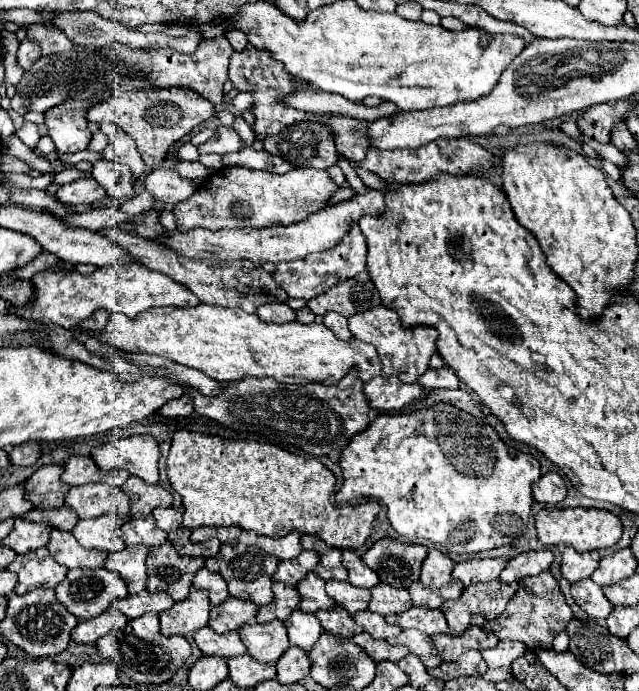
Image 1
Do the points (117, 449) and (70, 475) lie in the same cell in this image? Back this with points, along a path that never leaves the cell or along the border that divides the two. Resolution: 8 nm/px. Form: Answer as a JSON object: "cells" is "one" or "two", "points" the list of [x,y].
{"cells":"two","points":[[87,454],[90,457],[92,457],[94,463],[96,463],[96,465],[98,465],[100,469],[125,469],[129,473],[129,476]]}

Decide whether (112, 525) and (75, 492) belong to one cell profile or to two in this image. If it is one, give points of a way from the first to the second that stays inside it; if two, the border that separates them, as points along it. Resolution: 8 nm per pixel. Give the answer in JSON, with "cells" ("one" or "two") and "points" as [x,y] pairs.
{"cells":"two","points":[[79,520],[101,517],[106,513],[118,513],[118,515],[122,517],[123,520],[125,520]]}

